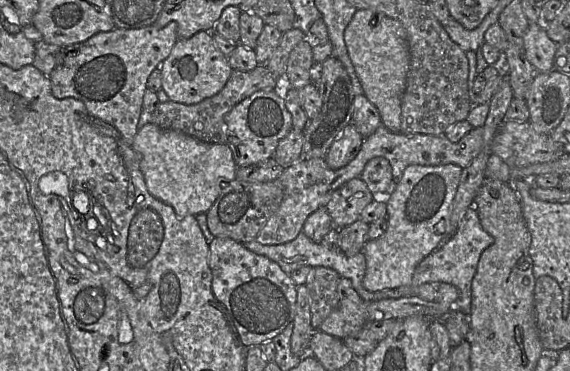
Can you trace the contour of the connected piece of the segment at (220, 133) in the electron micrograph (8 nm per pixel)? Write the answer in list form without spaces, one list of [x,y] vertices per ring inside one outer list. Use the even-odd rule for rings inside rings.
[[[258,64],[251,71],[232,70],[228,81],[221,91],[197,104],[186,105],[171,100],[163,103],[159,102],[151,113],[151,123],[165,130],[183,132],[203,142],[226,144],[225,115],[229,113],[235,105],[255,92],[261,90],[277,91],[282,88],[282,81],[283,79],[272,73],[266,64]]]

